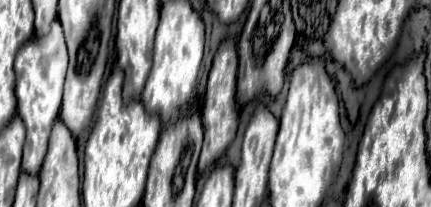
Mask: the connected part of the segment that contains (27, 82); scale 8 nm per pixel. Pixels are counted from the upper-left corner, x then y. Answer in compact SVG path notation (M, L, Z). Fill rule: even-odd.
M52 23L52 29L48 37L34 37L20 49L16 55L16 99L18 99L18 115L26 123L26 145L24 145L24 159L22 159L22 171L28 175L38 175L42 169L46 151L48 151L48 139L54 121L60 115L62 105L62 89L68 69L68 49L64 41L64 33L60 23Z

